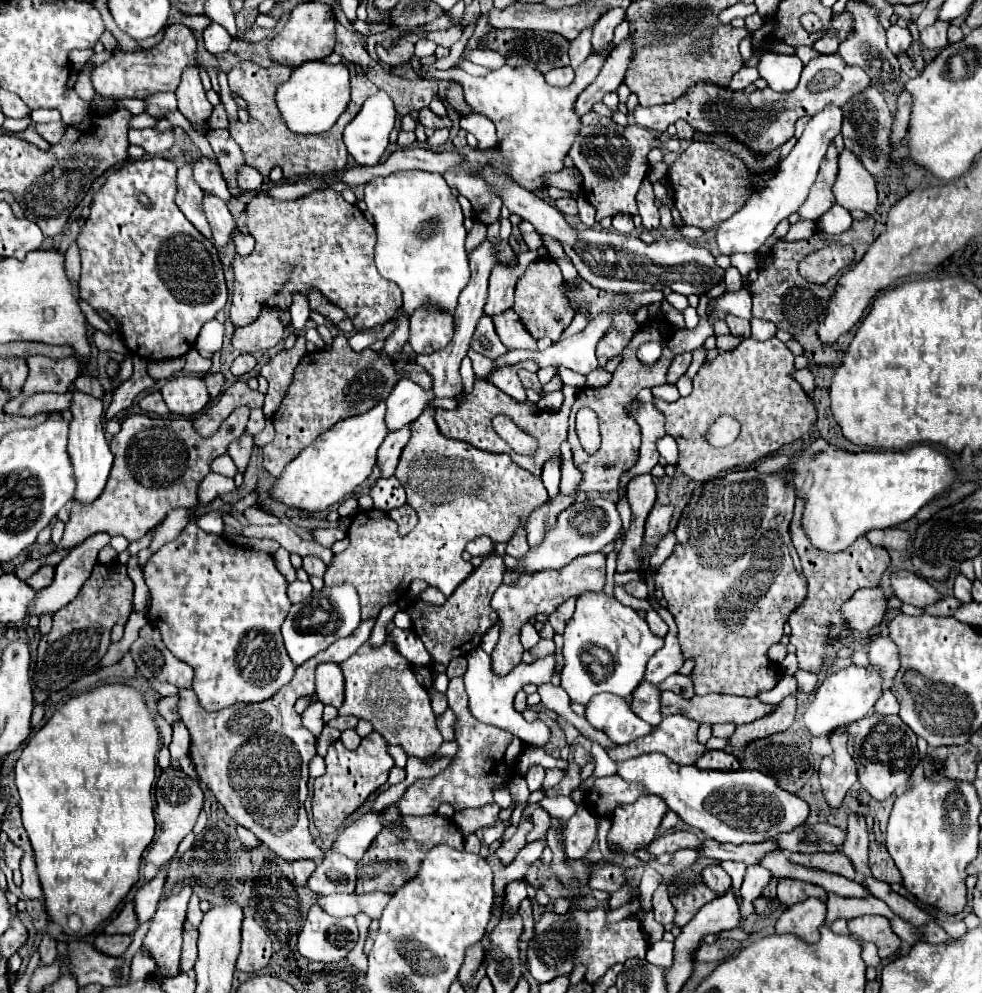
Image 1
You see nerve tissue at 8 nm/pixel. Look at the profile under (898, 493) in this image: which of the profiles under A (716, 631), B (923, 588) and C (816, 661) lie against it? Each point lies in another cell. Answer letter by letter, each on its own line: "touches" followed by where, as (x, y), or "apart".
A: touches (790, 483)
B: apart
C: touches (810, 541)

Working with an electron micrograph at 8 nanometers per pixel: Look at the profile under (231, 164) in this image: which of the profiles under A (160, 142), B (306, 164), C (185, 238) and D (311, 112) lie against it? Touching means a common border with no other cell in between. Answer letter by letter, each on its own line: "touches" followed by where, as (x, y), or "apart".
A: apart
B: touches (238, 145)
C: apart
D: apart

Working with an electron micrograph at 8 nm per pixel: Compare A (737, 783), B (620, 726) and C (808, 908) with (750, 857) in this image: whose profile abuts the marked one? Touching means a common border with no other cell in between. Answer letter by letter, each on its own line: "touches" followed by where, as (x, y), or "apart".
A: touches (737, 844)
B: apart
C: apart

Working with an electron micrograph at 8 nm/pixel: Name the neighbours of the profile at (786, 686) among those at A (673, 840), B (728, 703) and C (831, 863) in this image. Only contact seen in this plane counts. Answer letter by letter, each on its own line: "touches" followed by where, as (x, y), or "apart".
A: apart
B: touches (764, 702)
C: apart

